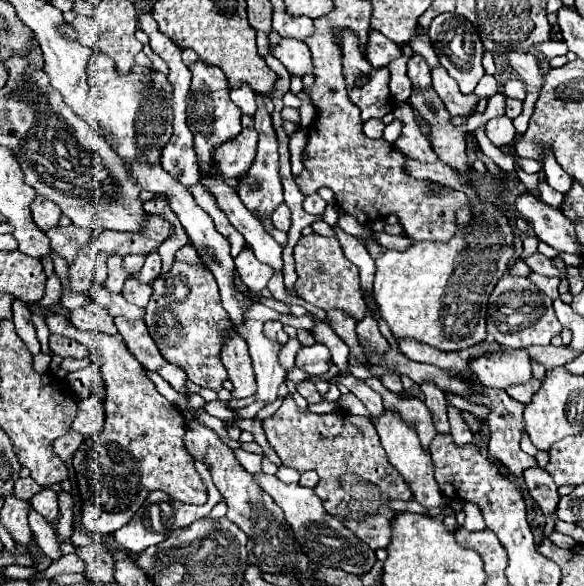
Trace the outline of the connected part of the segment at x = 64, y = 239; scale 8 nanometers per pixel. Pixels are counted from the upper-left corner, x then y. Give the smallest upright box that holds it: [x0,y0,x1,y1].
[45,226,91,262]

